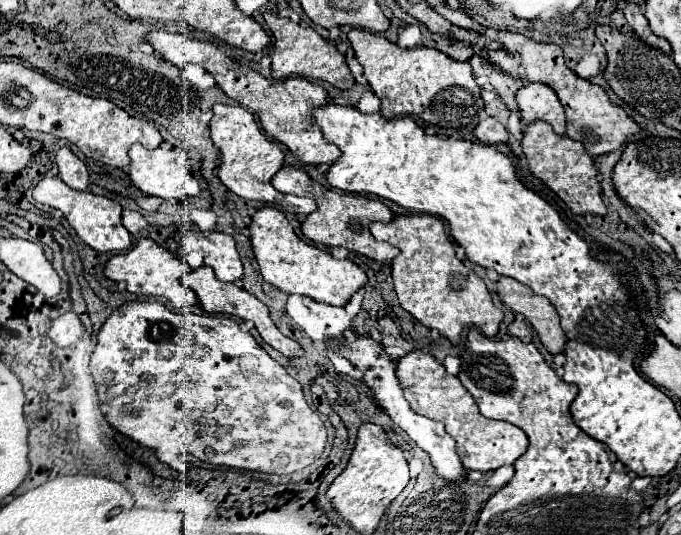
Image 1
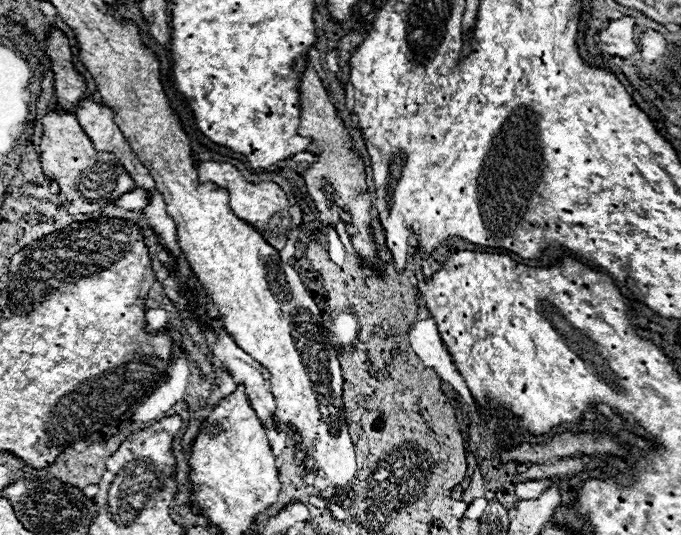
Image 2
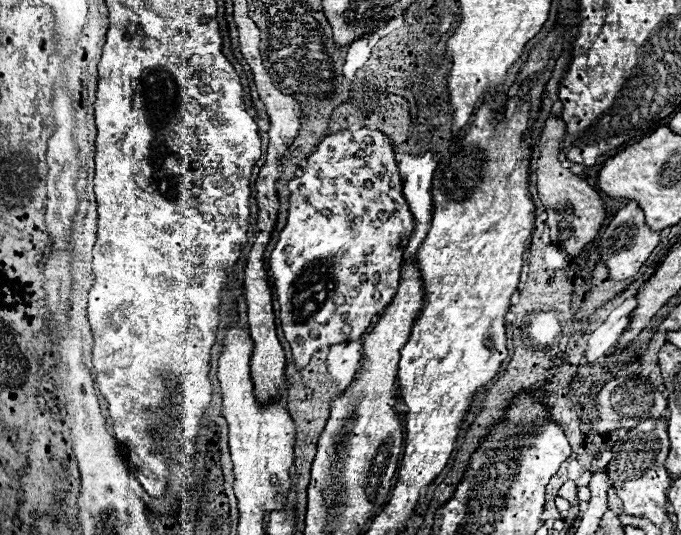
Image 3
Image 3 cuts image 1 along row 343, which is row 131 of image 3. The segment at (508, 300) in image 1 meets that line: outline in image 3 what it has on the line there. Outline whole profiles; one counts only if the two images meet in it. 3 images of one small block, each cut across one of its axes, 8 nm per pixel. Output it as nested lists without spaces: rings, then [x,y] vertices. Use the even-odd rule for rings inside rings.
[[[550,116],[542,128],[542,136],[538,142],[538,162],[536,162],[536,190],[538,198],[546,212],[546,224],[550,228],[550,242],[564,248],[568,254],[576,256],[580,250],[592,242],[598,236],[598,230],[604,222],[604,204],[600,194],[580,176],[572,174],[570,170],[562,168],[558,154],[560,154],[560,142],[564,138],[566,124],[558,116]]]

